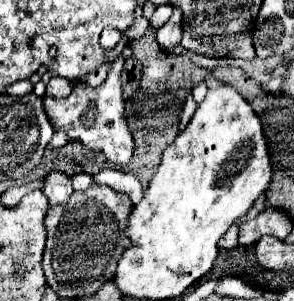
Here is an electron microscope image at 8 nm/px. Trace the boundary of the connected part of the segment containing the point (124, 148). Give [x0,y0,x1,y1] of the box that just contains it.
[43,56,133,166]

